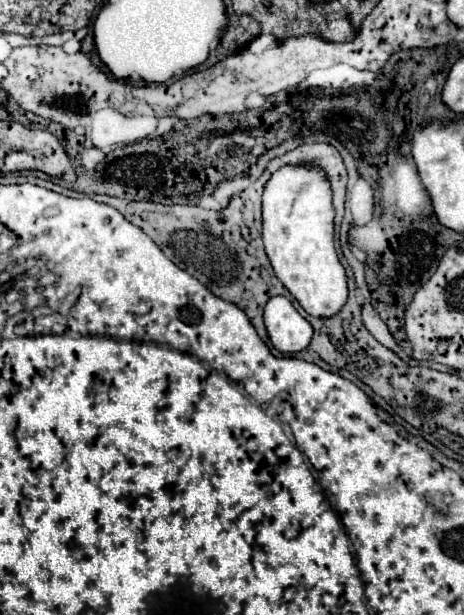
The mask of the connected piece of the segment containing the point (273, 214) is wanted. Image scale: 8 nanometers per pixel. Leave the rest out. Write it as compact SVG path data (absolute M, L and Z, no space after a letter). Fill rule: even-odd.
M285 164L271 174L263 188L263 242L277 278L301 308L317 318L337 314L347 302L347 274L335 252L335 208L327 172L317 164Z

